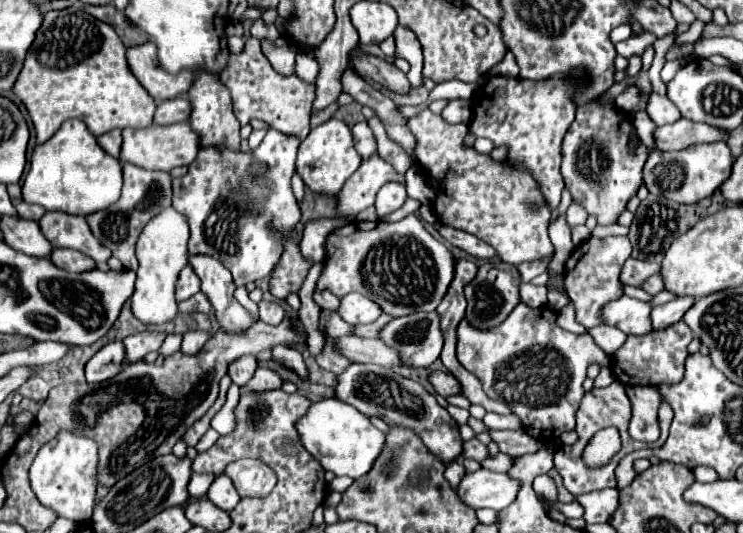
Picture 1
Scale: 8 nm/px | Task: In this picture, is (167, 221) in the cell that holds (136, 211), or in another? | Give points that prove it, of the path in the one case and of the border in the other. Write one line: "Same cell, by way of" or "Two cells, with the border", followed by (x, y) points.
Two cells, with the border (137, 271), (139, 262), (135, 253), (135, 247), (142, 230), (161, 211), (172, 207)

